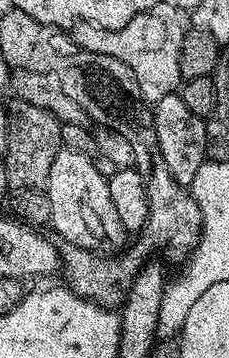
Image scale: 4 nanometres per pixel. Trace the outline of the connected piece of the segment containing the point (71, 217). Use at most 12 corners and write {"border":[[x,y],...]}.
{"border":[[61,149],[44,187],[50,226],[85,250],[128,232],[93,157]]}

